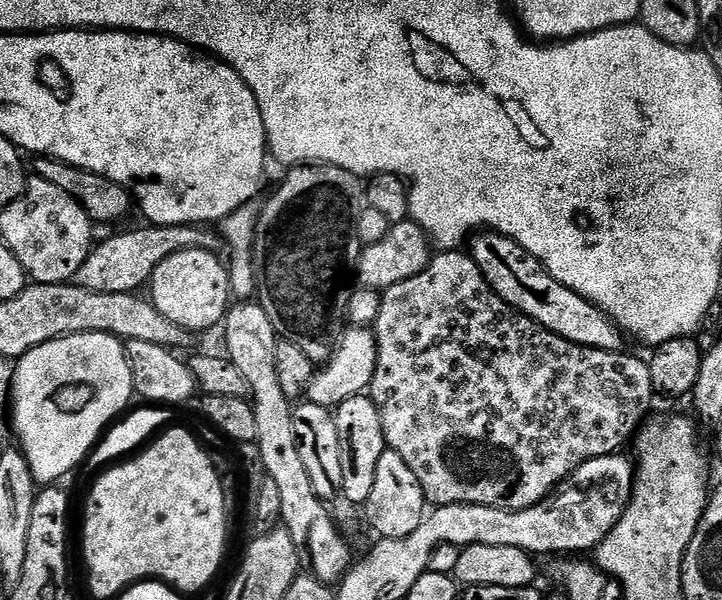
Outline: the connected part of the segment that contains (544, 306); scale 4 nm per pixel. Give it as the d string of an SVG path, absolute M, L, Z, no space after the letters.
M491 230L473 235L471 240L472 261L478 266L478 270L482 270L486 282L490 282L498 298L502 298L510 306L514 306L522 314L541 324L546 330L566 338L566 342L611 352L625 351L625 333L616 327L612 317L607 316L597 304L591 304L574 290L562 286L562 282L554 279L544 269L542 262L534 258L534 254L518 246L518 242L514 242L509 236L502 235L501 232Z

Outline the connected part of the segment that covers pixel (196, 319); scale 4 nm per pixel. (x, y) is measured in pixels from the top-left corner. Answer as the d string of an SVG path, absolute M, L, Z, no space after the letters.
M187 248L166 258L154 270L150 281L150 301L170 322L200 334L227 317L232 296L229 269L216 252L204 248Z

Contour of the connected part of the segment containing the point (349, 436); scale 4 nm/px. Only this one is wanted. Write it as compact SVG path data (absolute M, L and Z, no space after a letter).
M361 394L341 399L335 409L336 429L340 452L344 455L342 462L342 482L339 487L349 505L367 505L370 490L374 490L374 474L378 470L378 462L386 451L386 441L382 430L382 418L372 401L371 395Z

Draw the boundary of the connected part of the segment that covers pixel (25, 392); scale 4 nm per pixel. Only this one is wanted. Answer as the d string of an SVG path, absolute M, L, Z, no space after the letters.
M74 333L73 336L58 337L30 350L17 359L14 366L12 428L20 439L18 448L24 453L24 460L37 485L52 486L57 481L63 481L69 475L67 472L76 472L96 448L109 425L129 411L128 403L134 400L134 389L130 366L124 356L124 344L119 337L110 333Z

